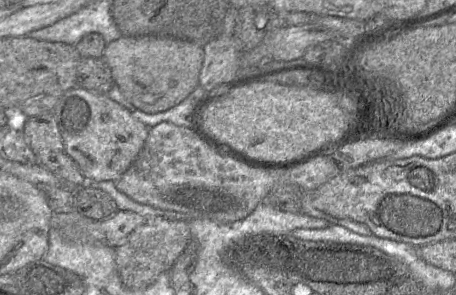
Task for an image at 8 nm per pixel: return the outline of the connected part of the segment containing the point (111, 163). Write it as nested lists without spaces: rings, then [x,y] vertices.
[[[72,88],[61,95],[52,110],[62,137],[64,152],[91,182],[116,181],[136,160],[150,128],[103,92]]]

